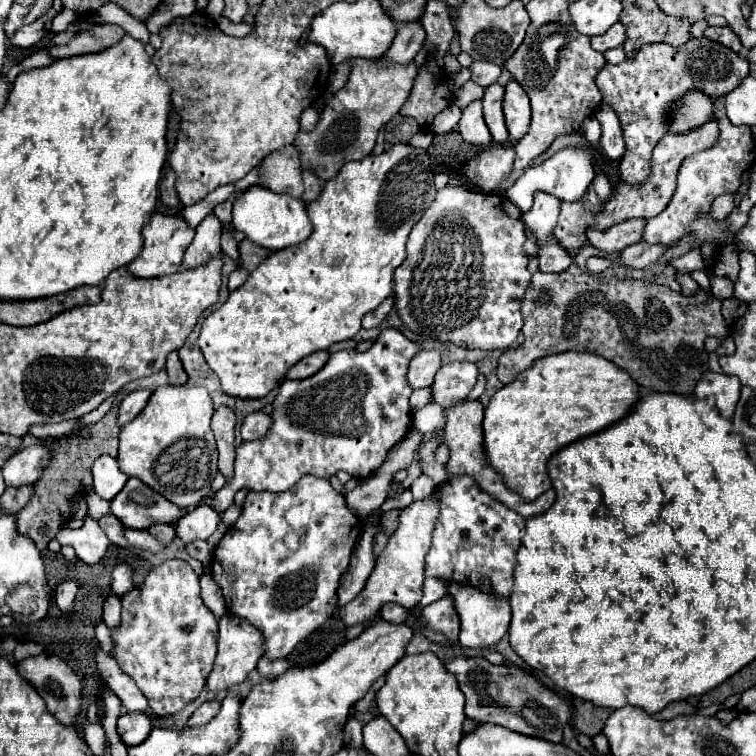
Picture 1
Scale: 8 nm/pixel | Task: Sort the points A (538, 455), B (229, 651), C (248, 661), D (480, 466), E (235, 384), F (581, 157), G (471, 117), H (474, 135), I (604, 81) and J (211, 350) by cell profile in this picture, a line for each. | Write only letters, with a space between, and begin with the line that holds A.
A
B C
D
E J
F
G H
I

